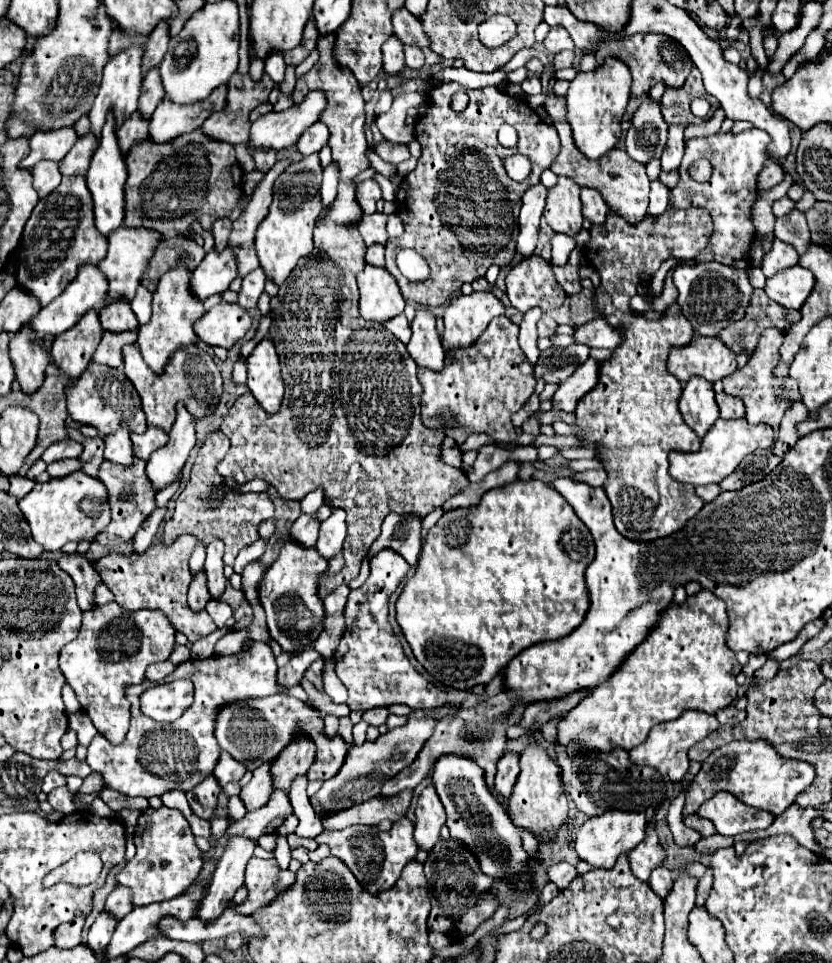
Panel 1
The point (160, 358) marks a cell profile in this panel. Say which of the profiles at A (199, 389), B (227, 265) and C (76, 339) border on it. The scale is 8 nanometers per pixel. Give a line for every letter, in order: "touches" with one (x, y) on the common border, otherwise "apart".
A: touches (165, 365)
B: touches (191, 291)
C: apart

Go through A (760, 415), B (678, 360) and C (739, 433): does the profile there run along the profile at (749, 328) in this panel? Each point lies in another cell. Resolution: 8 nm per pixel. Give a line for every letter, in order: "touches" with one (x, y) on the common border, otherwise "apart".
A: touches (761, 335)
B: touches (725, 345)
C: apart

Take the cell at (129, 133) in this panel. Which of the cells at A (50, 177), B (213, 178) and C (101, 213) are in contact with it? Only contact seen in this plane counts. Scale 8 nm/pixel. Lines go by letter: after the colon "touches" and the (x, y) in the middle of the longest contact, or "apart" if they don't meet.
A: apart
B: touches (135, 144)
C: touches (117, 144)

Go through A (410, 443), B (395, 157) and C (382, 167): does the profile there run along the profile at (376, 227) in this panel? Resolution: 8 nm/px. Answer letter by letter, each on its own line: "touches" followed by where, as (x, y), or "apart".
A: touches (359, 231)
B: apart
C: apart

